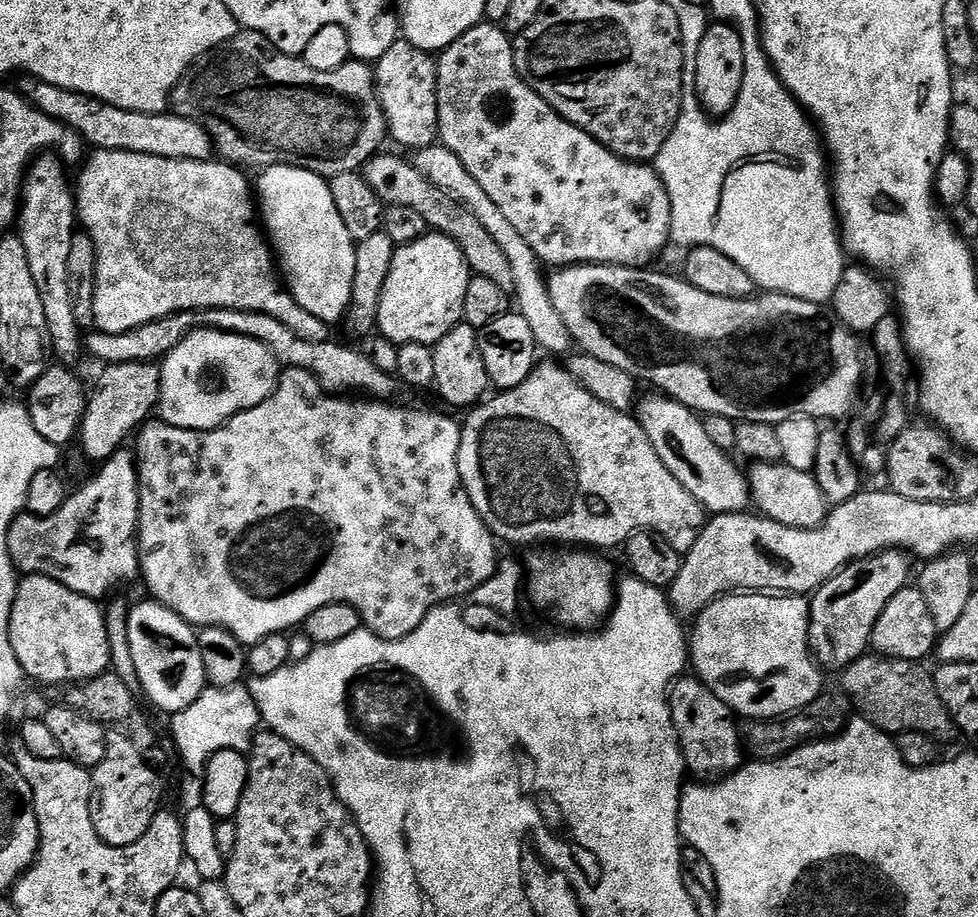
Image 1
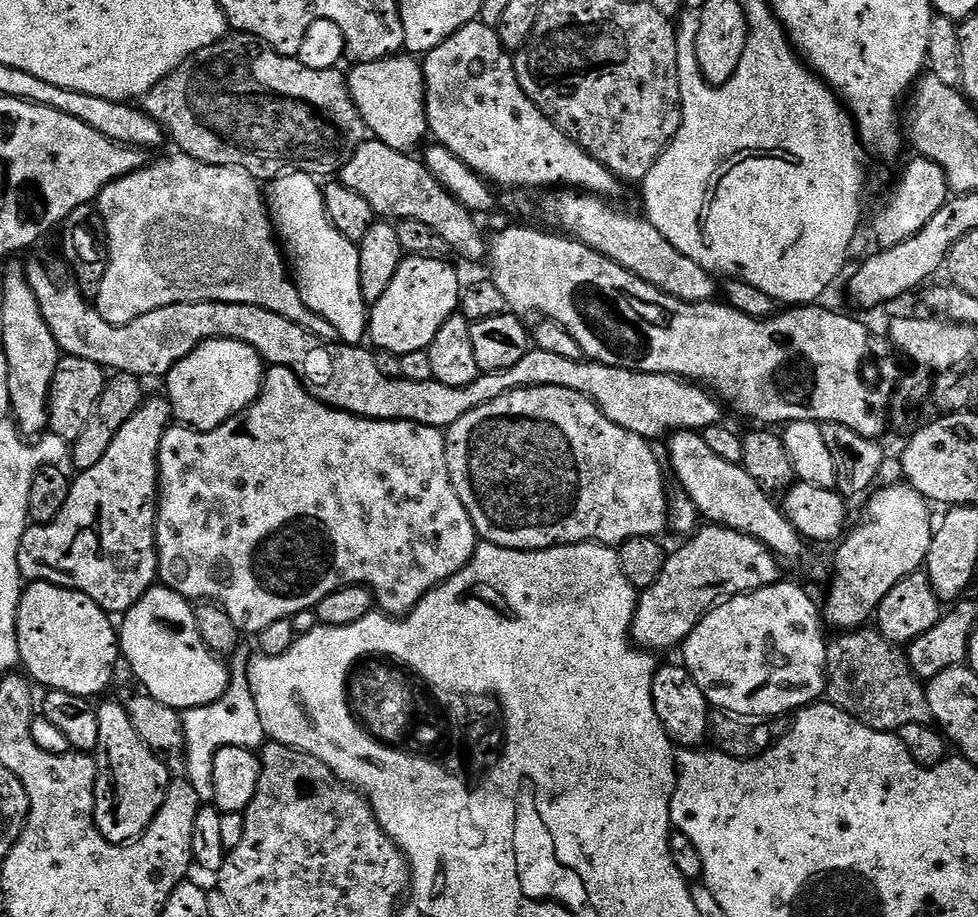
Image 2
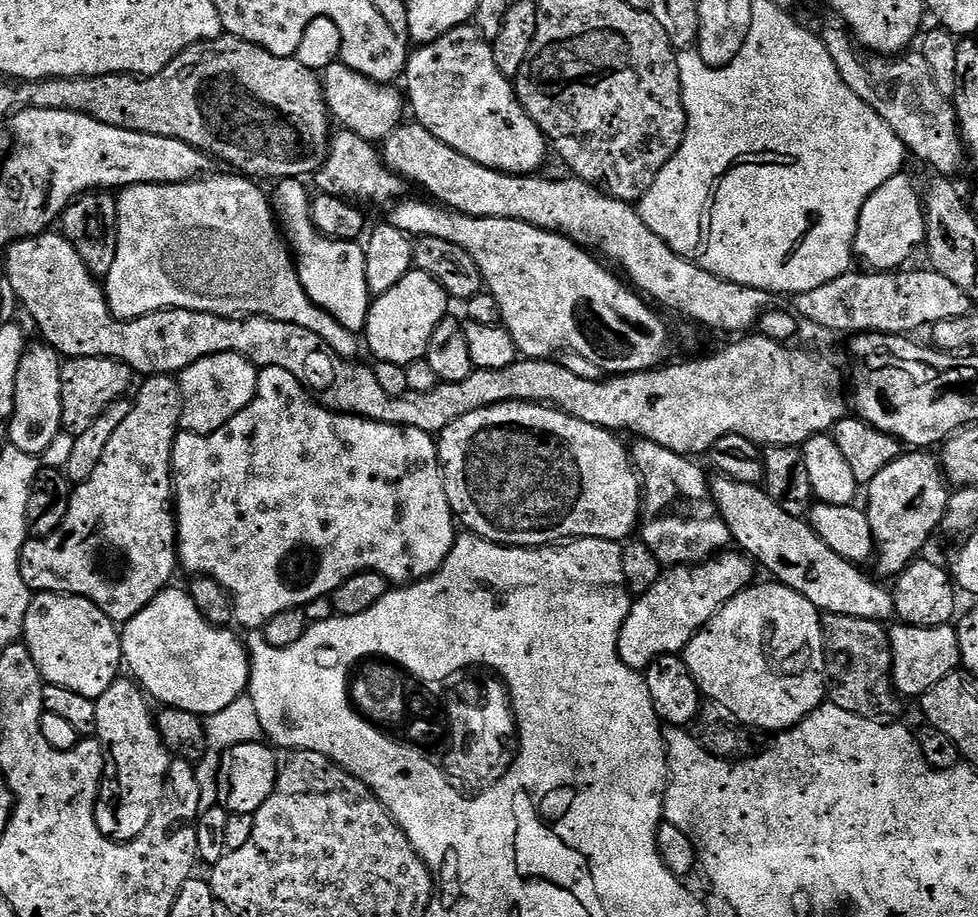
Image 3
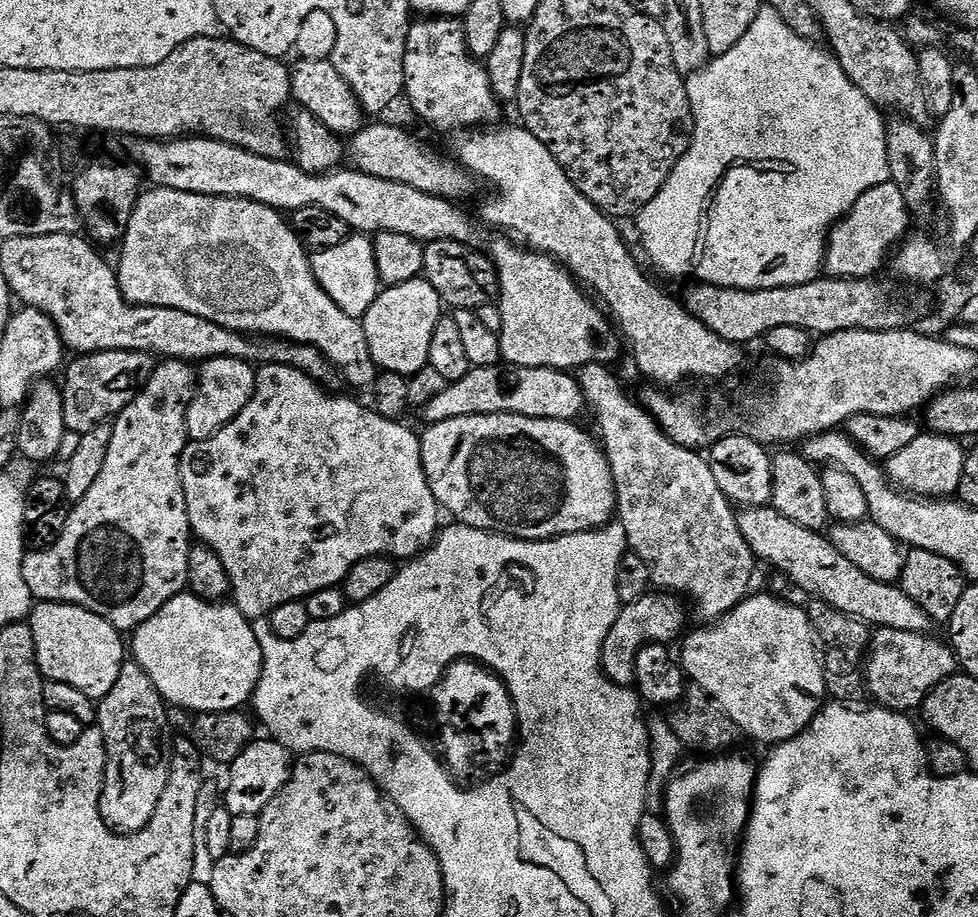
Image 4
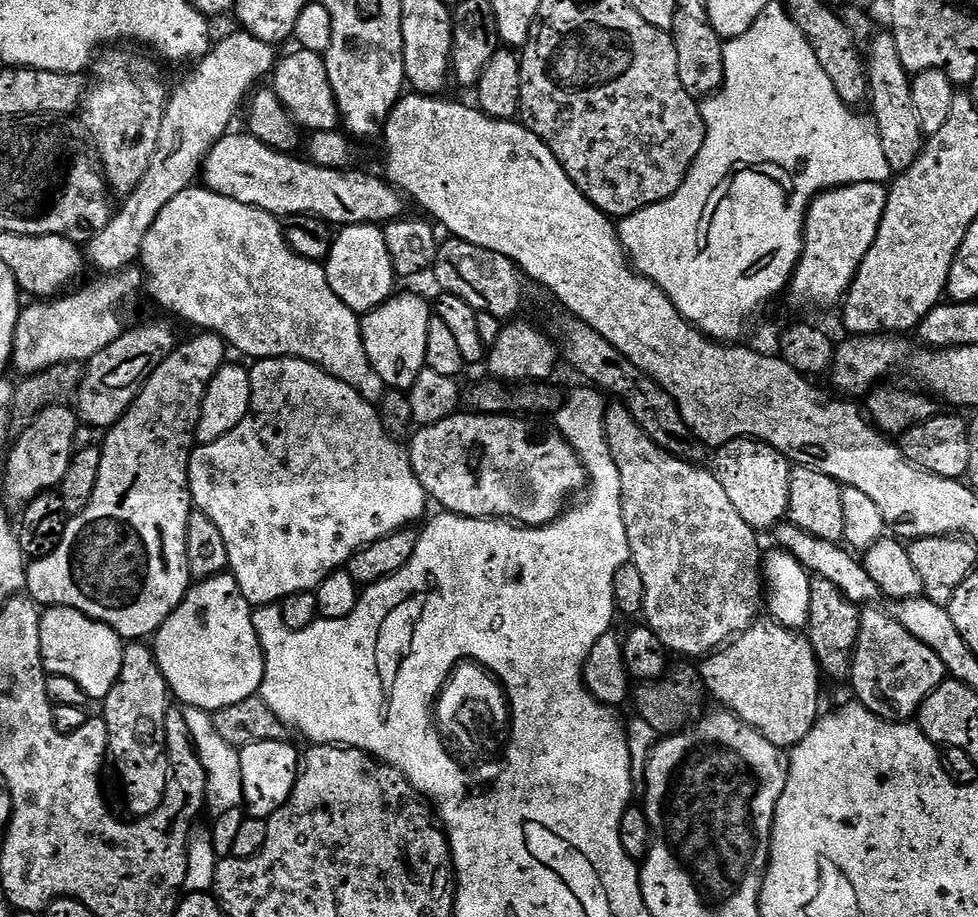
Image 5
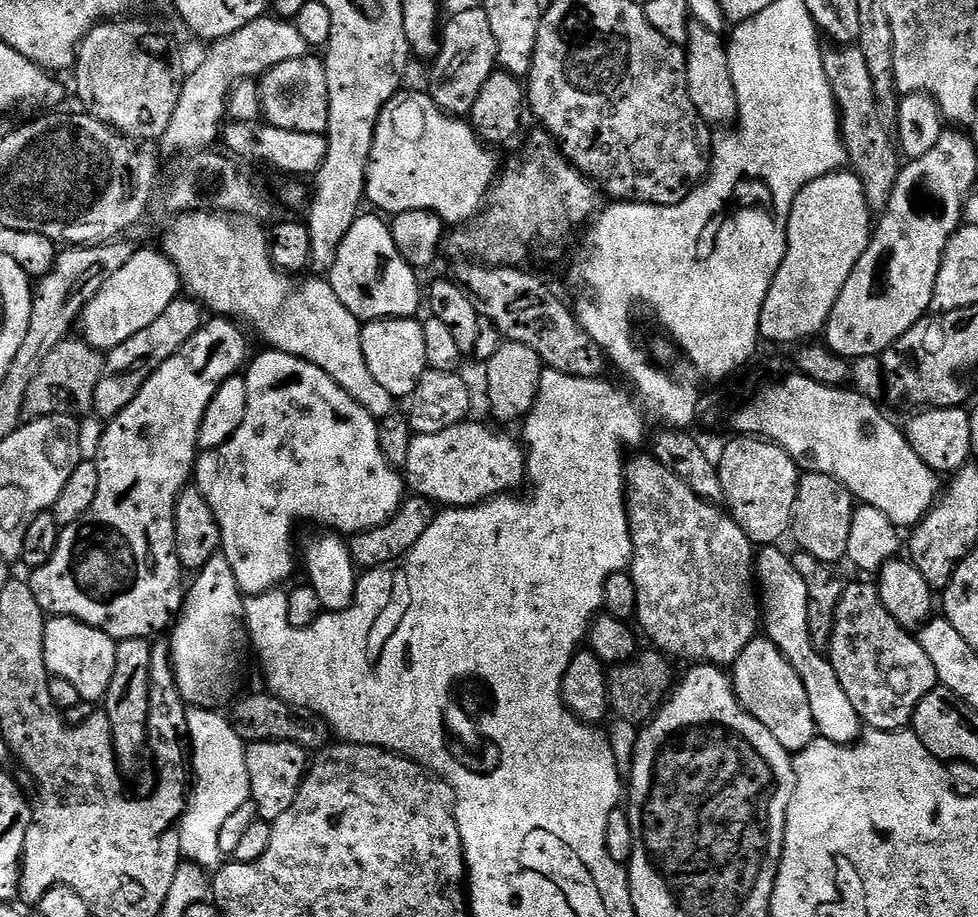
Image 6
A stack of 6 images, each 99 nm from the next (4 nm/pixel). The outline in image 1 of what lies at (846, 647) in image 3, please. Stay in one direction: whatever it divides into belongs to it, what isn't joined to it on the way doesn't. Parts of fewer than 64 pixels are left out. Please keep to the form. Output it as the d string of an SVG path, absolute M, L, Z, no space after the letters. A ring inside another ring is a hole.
M879 654L862 655L842 673L843 695L855 711L856 708L860 711L857 712L859 719L869 720L880 731L926 734L937 745L944 746L957 739L958 729L938 694L933 673L927 672L924 666L914 660L895 660Z

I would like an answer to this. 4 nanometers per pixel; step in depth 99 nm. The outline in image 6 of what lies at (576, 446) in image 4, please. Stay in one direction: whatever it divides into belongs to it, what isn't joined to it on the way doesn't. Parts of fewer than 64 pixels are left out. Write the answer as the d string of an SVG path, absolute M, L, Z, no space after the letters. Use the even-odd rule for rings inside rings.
M465 422L450 426L438 434L416 434L410 442L410 458L402 465L406 473L406 484L415 495L448 508L470 508L501 494L512 494L526 480L526 449L519 439L507 436L504 432L495 432L484 424Z

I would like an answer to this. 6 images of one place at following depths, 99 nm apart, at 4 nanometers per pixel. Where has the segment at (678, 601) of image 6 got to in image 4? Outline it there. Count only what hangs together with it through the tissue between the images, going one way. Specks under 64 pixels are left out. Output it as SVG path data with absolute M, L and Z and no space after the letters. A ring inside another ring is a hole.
M588 363L585 367L577 371L576 377L580 384L580 388L584 392L587 405L594 410L596 422L598 424L598 440L604 449L604 456L610 462L612 477L616 482L616 506L618 509L618 522L626 530L626 538L628 539L629 549L638 554L638 558L642 558L642 562L646 562L646 566L650 566L650 574L652 575L653 585L657 589L663 590L668 594L679 594L685 592L688 596L696 599L696 612L704 619L704 622L715 622L722 619L730 610L734 610L743 600L747 600L753 591L752 579L756 576L756 567L758 561L756 556L750 550L750 546L746 542L746 538L742 538L742 530L738 526L738 512L731 500L726 498L726 494L722 494L722 490L718 486L718 481L714 478L714 470L710 470L707 459L699 451L691 448L683 448L678 446L669 436L664 433L659 424L647 409L629 400L624 388L617 376L612 372L612 368L605 364Z

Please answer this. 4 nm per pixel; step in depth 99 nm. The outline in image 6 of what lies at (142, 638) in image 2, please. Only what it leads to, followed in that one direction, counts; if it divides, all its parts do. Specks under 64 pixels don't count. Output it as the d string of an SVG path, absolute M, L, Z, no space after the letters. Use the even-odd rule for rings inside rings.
M223 554L210 558L204 568L199 569L196 581L191 581L187 589L184 604L180 607L180 615L171 629L170 655L172 672L176 675L176 689L185 705L193 708L219 709L236 692L240 684L240 671L244 668L244 659L250 656L248 627L244 625L245 597L238 586L238 578L234 578L234 570L230 570L230 562Z

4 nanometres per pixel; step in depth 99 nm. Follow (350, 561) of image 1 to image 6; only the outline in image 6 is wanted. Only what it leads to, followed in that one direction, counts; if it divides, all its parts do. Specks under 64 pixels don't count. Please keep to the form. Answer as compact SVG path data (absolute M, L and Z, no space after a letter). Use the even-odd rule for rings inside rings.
M264 350L264 353L255 360L256 357L247 365L244 376L248 409L246 418L242 418L242 426L234 430L234 434L222 447L201 451L197 455L194 469L194 486L204 495L206 502L210 502L210 510L214 510L214 518L218 518L222 554L230 562L230 570L234 570L234 578L238 578L238 586L245 597L261 596L264 592L279 589L291 578L292 571L298 568L298 544L296 548L295 542L292 541L296 536L296 524L305 520L308 524L317 524L320 527L317 529L331 530L333 533L351 538L357 532L365 532L385 524L406 499L405 477L389 462L386 454L382 454L382 446L378 442L380 426L377 417L371 416L357 400L350 398L350 394L346 394L346 390L338 386L338 382L334 382L330 374L302 358L285 352Z

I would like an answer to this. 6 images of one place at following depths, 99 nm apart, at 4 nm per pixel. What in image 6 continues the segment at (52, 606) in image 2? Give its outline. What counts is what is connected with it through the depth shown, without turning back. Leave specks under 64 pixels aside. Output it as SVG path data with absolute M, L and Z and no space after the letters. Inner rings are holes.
M53 616L44 622L44 666L52 676L66 678L78 689L81 701L99 705L114 678L117 641L110 634L69 616Z

